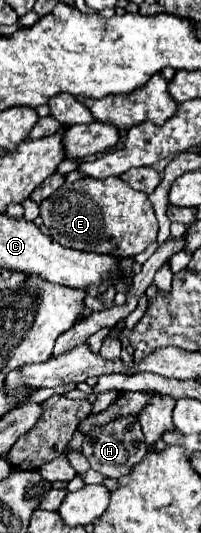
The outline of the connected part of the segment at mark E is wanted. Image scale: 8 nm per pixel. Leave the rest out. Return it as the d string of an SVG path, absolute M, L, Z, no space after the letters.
M80 178L72 184L62 184L54 196L40 204L40 216L50 236L62 246L94 254L114 254L118 258L144 252L158 234L158 220L148 194L134 190L122 178Z

